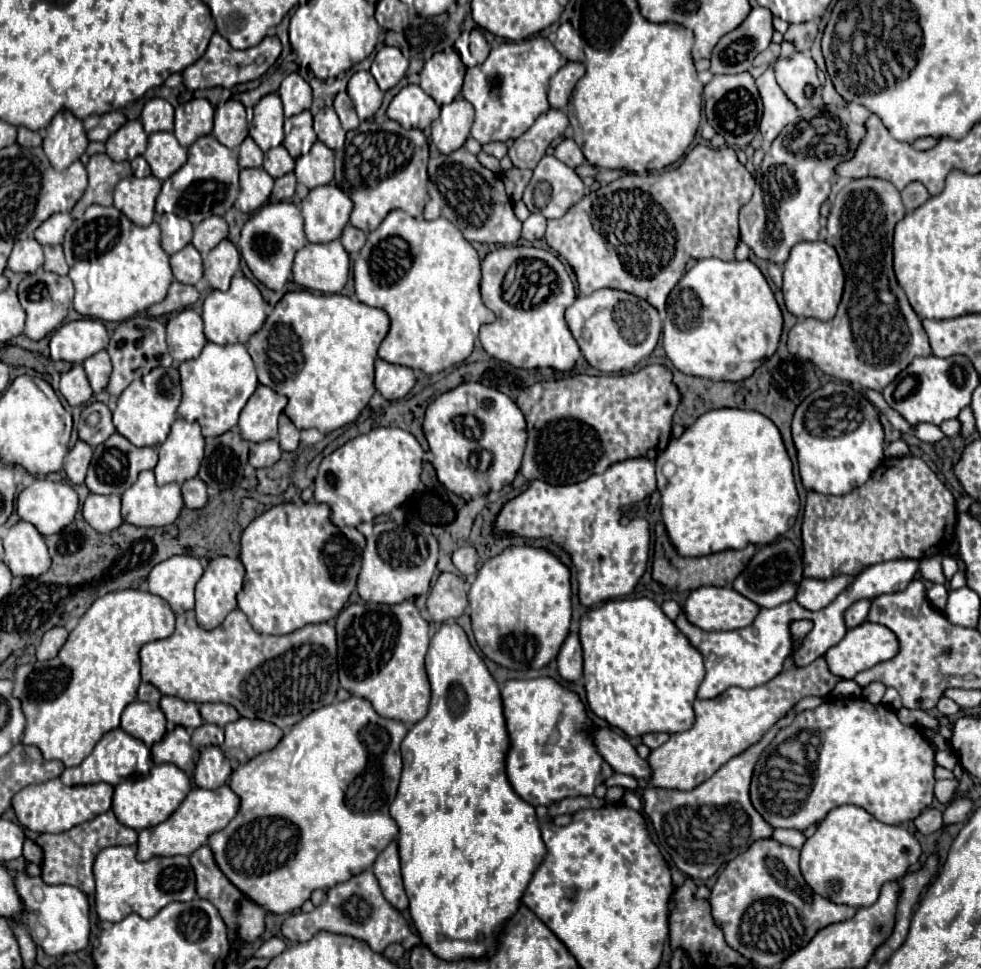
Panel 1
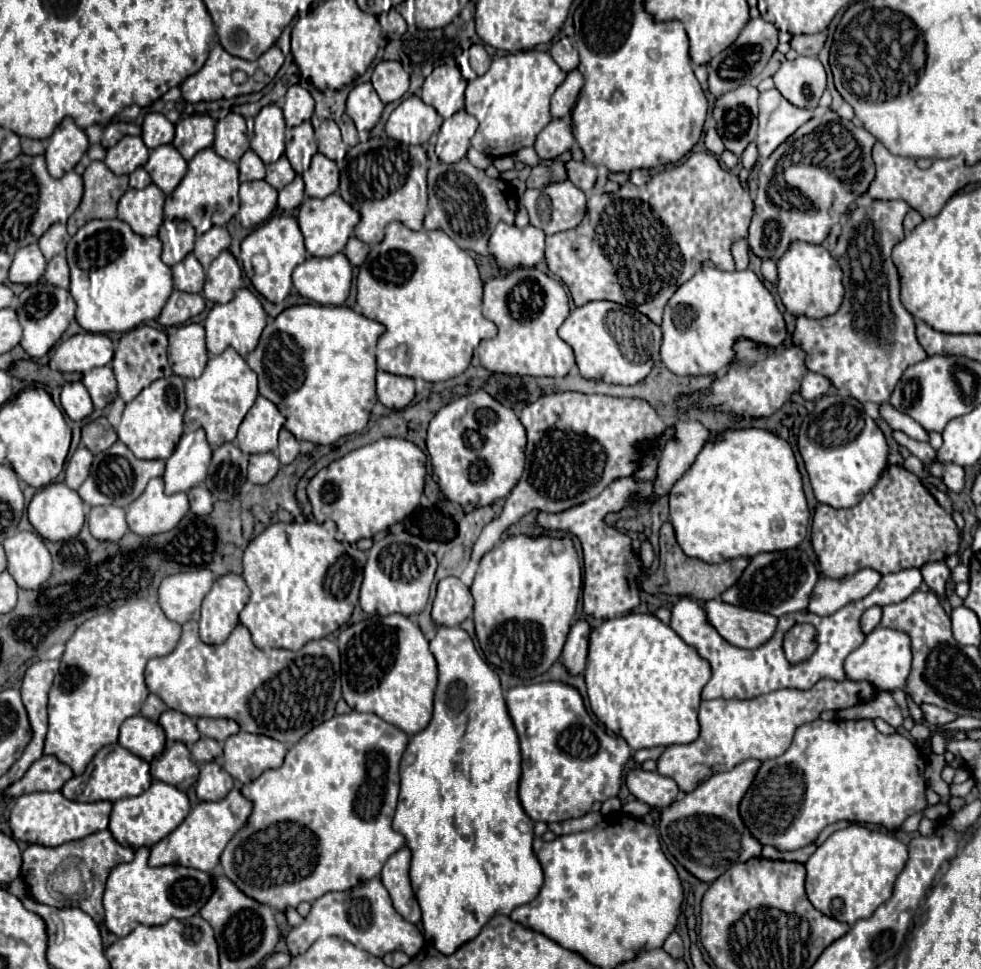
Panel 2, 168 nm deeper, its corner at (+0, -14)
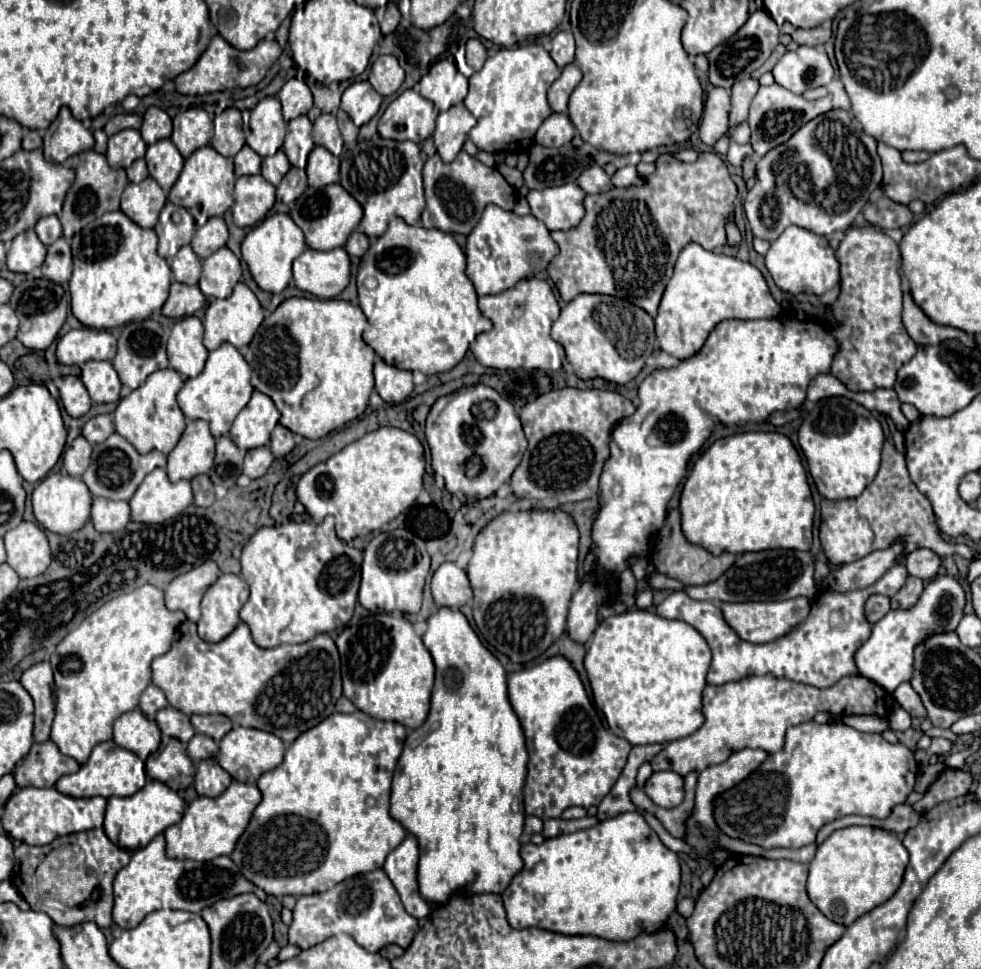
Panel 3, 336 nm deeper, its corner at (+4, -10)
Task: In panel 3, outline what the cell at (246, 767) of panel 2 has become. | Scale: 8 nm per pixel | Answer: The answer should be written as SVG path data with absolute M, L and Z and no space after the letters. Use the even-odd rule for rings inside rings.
M233 727L225 739L221 739L221 751L219 751L219 765L237 781L241 783L255 783L263 773L275 769L281 765L285 755L285 745L279 737L273 733L261 731L261 729L245 729L245 727Z

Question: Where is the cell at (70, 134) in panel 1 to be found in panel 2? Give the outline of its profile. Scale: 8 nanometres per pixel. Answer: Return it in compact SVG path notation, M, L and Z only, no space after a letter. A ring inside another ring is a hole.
M63 119L47 143L49 143L45 151L47 169L49 169L49 175L55 179L71 171L89 149L85 131L79 129L73 119Z

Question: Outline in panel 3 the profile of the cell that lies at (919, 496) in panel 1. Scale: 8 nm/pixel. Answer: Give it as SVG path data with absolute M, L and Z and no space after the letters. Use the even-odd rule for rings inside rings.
M885 441L883 445L883 459L877 477L869 487L865 487L865 491L859 497L821 501L819 539L829 563L835 565L853 563L869 555L871 551L889 547L897 539L905 541L905 555L913 551L913 547L927 547L941 557L955 553L955 547L943 541L935 525L935 515L929 499L909 479L905 457L893 447L891 441Z

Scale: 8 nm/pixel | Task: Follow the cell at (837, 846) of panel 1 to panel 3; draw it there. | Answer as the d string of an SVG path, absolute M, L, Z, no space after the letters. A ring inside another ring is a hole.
M845 827L833 831L817 849L809 865L807 893L817 909L831 921L851 925L857 917L895 895L903 881L909 853L889 831L875 827Z

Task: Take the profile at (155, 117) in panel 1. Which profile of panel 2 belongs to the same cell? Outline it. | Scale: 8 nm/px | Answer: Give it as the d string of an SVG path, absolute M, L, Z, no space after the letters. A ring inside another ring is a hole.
M147 113L145 115L141 137L149 149L171 143L173 135L175 135L175 127L167 121L165 115L161 115L161 113Z

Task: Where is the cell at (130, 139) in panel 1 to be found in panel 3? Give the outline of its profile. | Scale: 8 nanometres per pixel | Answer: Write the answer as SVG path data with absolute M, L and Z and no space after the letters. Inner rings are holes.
M123 129L109 137L105 157L113 169L127 169L135 159L145 155L145 149L147 145L137 129Z

